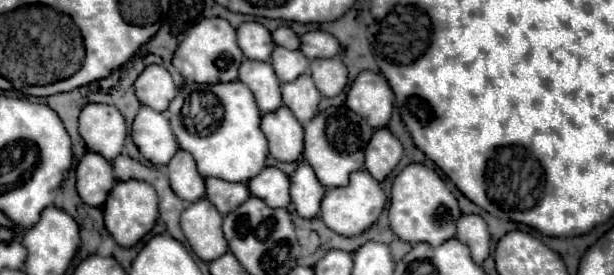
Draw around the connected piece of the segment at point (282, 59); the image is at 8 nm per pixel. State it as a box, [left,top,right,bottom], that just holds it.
[271,46,309,82]

